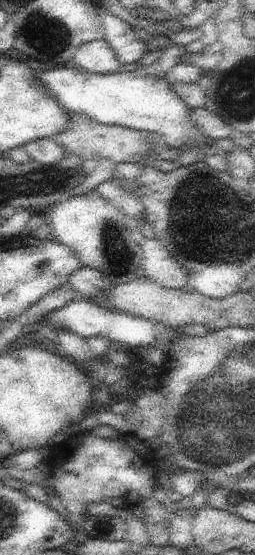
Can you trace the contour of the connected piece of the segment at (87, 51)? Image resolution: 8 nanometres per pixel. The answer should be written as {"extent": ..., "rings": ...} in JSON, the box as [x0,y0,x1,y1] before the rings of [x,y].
{"extent":[73,40,122,74],"rings":[[[95,40],[80,45],[73,59],[76,68],[94,74],[115,73],[122,66],[105,40]]]}

